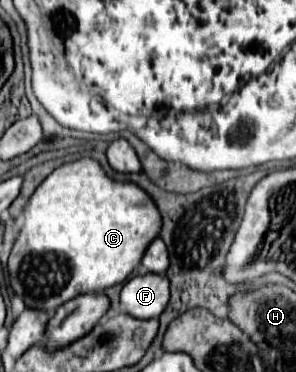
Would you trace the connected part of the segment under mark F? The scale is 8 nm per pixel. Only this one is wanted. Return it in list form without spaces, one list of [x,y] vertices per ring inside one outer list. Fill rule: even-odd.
[[[140,274],[128,280],[120,292],[120,302],[134,318],[158,318],[170,298],[168,280],[160,274]]]

